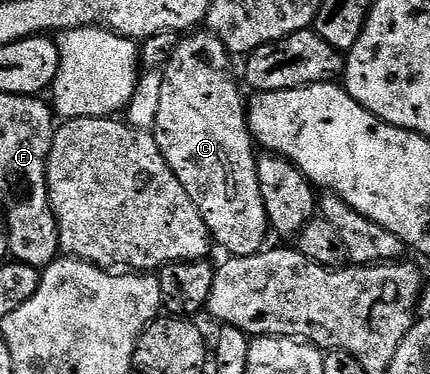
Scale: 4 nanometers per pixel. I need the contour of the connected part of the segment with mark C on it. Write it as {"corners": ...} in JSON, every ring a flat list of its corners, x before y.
{"corners":[[207,30,200,31,181,39,163,69,164,81,160,87,154,135,170,170,174,170,186,194,190,194,194,206,198,206,213,241,219,247,221,244,229,257,252,256,265,247,264,239,270,236,268,215,262,202,256,169,258,156,252,153,254,141,248,130,246,106,243,98,240,98,241,85,238,80,236,85,232,68,228,65,229,53,225,52,224,43,218,37]]}

